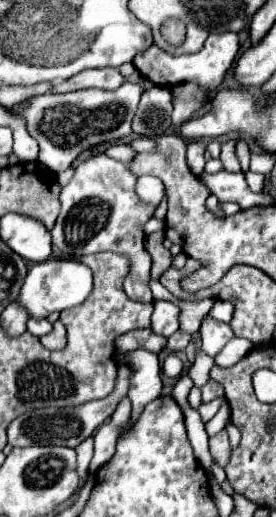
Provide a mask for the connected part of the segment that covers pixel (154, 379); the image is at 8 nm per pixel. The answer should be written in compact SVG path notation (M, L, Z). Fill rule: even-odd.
M145 349L130 351L126 355L128 355L128 367L132 369L130 389L128 389L128 397L132 401L130 421L136 423L144 407L162 395L160 365L158 365L158 355Z

